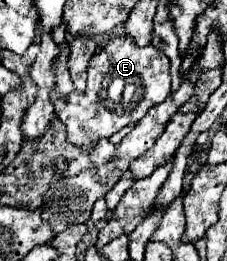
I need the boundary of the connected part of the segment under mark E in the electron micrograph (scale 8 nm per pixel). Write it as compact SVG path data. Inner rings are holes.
M116 37L88 63L88 87L84 93L72 91L60 97L56 105L58 119L66 125L68 141L92 151L100 139L110 139L130 121L140 121L150 107L170 95L170 61L164 53L148 47L136 47L132 39Z

